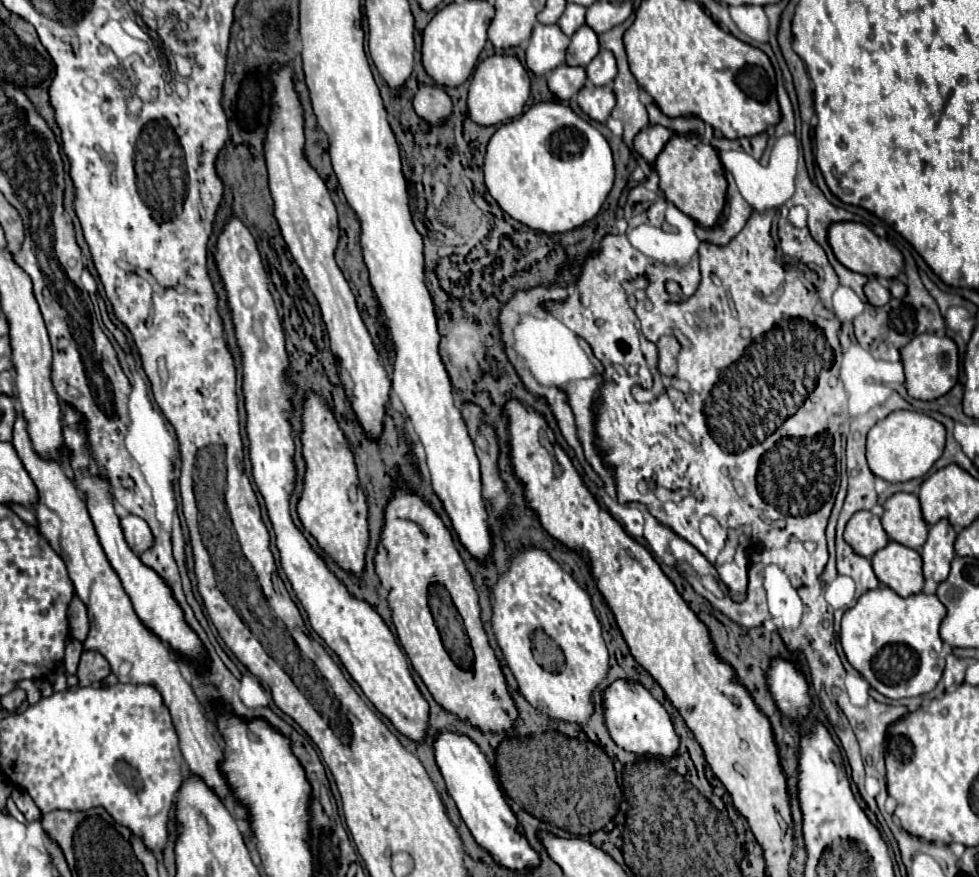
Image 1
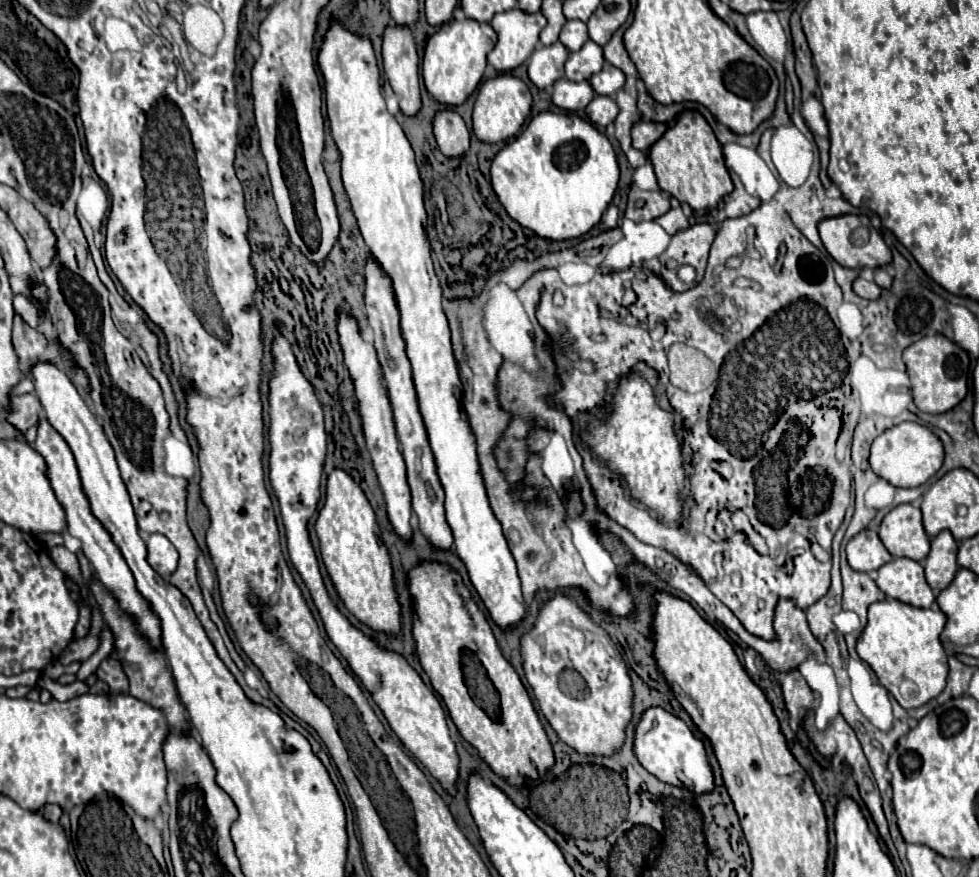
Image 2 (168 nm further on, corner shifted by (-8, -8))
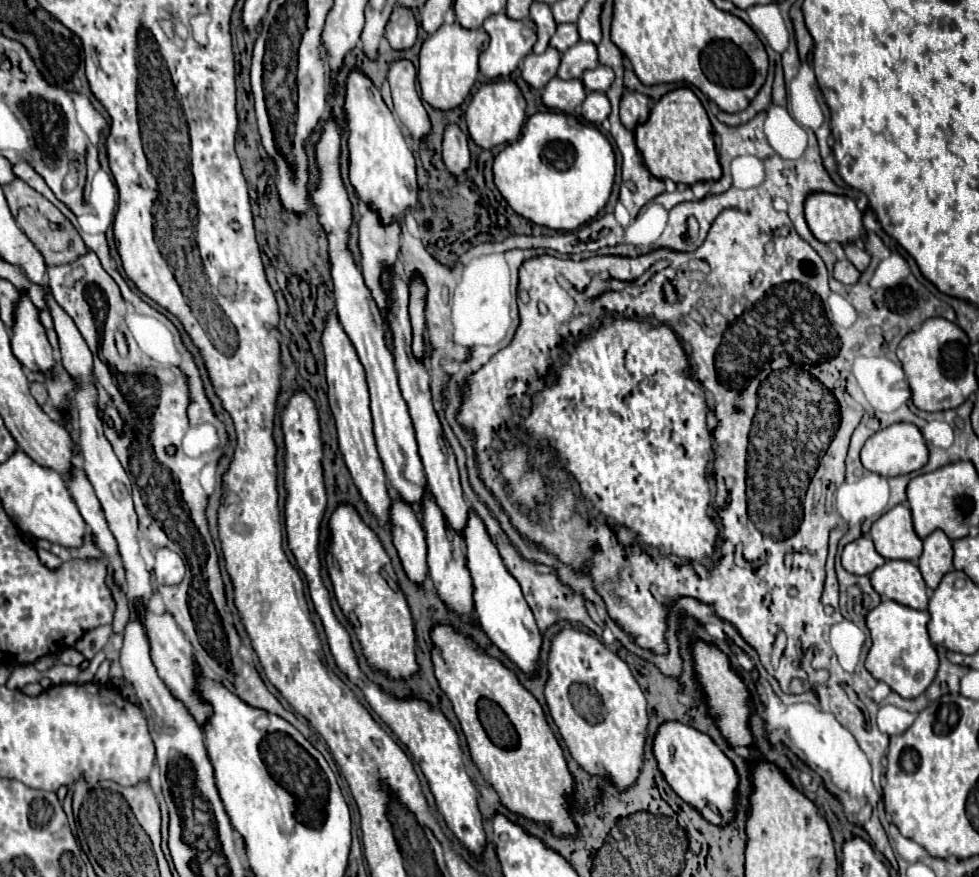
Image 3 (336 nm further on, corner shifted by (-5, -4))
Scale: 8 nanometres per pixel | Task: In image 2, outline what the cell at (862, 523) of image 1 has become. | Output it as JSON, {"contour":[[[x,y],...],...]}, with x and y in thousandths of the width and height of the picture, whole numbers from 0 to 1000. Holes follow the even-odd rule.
{"contour":[[[879,605],[875,612],[871,612],[865,624],[865,640],[869,644],[869,649],[873,651],[896,651],[900,644],[908,642],[912,635],[910,631],[902,624],[896,605]]]}

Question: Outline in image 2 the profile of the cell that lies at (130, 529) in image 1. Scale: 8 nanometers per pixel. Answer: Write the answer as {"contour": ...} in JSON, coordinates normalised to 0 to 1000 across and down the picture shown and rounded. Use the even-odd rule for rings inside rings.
{"contour":[[[156,608],[152,610],[150,617],[150,640],[152,644],[169,660],[173,660],[179,649],[181,649],[181,640],[183,640],[183,631],[179,628],[179,624],[175,621],[175,617],[169,610]]]}

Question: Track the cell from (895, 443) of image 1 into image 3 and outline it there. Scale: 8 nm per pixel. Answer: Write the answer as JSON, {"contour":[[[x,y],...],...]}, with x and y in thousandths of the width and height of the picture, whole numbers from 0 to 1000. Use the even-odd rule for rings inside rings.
{"contour":[[[913,482],[893,494],[880,510],[880,530],[901,544],[917,544],[932,537],[940,537],[948,528],[948,510],[934,482]]]}

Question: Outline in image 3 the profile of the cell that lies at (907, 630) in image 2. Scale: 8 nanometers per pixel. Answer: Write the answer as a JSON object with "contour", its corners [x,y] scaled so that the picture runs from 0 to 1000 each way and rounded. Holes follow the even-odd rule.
{"contour":[[[903,683],[885,704],[885,713],[891,724],[891,738],[885,747],[885,763],[893,770],[893,774],[903,777],[923,797],[942,792],[958,765],[958,747],[948,724],[948,708],[948,697],[936,697],[911,683]]]}

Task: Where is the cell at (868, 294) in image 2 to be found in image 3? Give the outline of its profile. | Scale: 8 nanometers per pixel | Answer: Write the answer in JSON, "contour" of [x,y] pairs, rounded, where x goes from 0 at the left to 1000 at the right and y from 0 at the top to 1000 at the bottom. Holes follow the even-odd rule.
{"contour":[[[856,298],[852,302],[852,316],[862,325],[872,325],[878,320],[878,309],[868,298]]]}

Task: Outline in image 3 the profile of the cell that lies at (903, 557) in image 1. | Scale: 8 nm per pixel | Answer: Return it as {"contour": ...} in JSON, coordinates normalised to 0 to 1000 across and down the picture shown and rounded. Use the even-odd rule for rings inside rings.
{"contour":[[[909,637],[889,653],[889,662],[899,681],[932,694],[948,692],[948,669],[932,640]]]}

